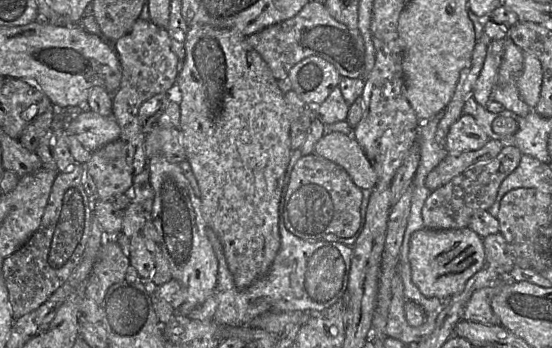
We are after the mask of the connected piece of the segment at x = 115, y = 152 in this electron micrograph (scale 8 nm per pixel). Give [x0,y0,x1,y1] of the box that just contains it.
[84,140,135,201]

